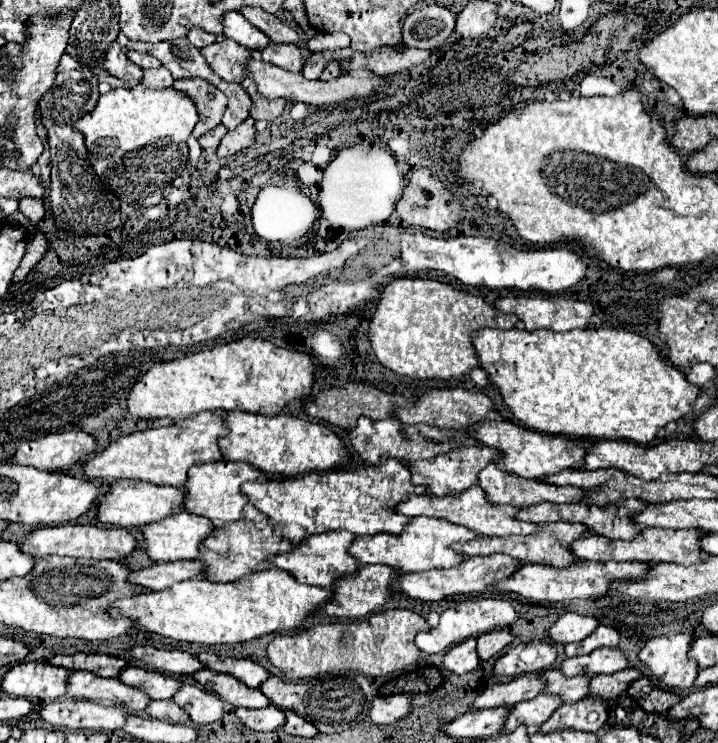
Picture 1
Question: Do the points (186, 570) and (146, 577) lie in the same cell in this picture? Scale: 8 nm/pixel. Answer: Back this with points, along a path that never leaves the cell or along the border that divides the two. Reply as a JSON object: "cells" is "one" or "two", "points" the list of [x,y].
{"cells":"one","points":[[165,569]]}

